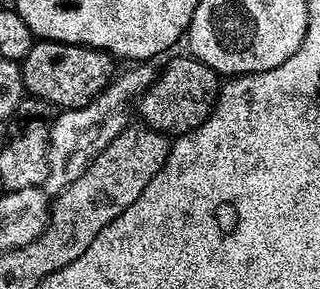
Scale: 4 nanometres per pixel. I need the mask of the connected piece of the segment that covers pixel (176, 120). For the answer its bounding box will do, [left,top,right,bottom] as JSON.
[137,54,221,138]

